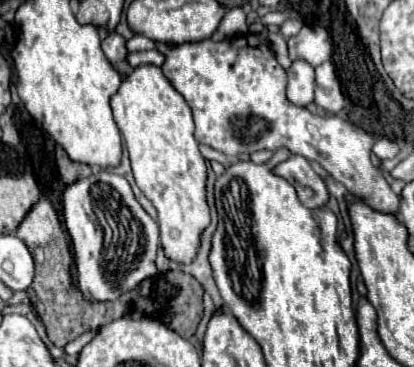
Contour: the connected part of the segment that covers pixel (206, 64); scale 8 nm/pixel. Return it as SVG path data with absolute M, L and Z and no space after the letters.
M262 35L218 43L204 39L174 49L158 43L158 51L166 55L162 65L166 79L192 109L198 143L222 151L228 157L288 147L292 153L304 155L308 161L318 161L370 209L398 217L398 195L390 189L382 171L370 163L374 139L364 129L354 127L342 117L312 115L308 109L288 103L286 71L278 65L268 39L264 41Z

